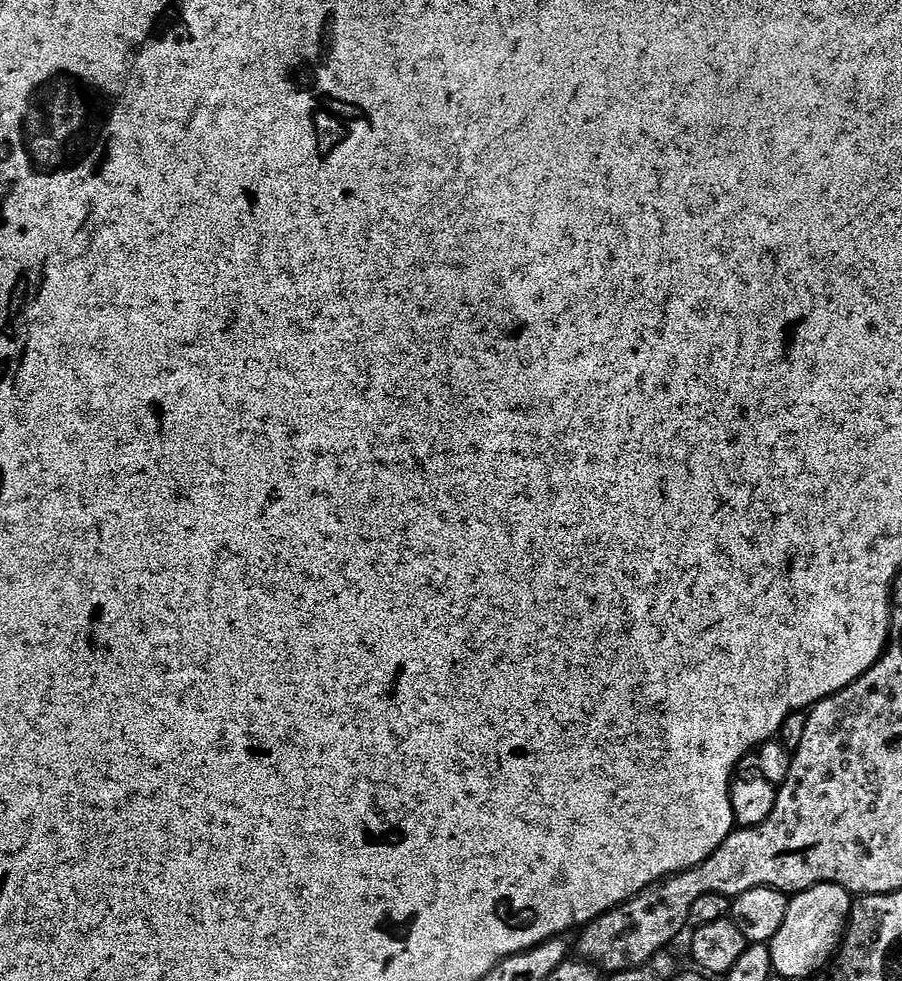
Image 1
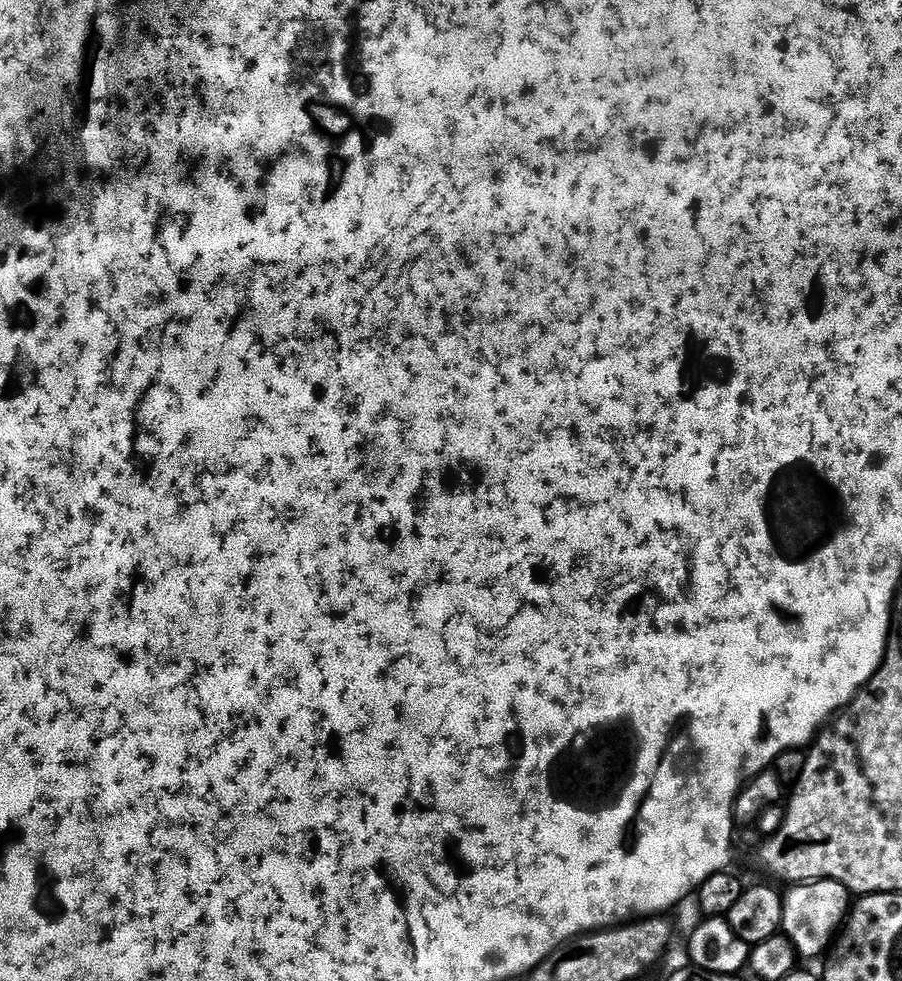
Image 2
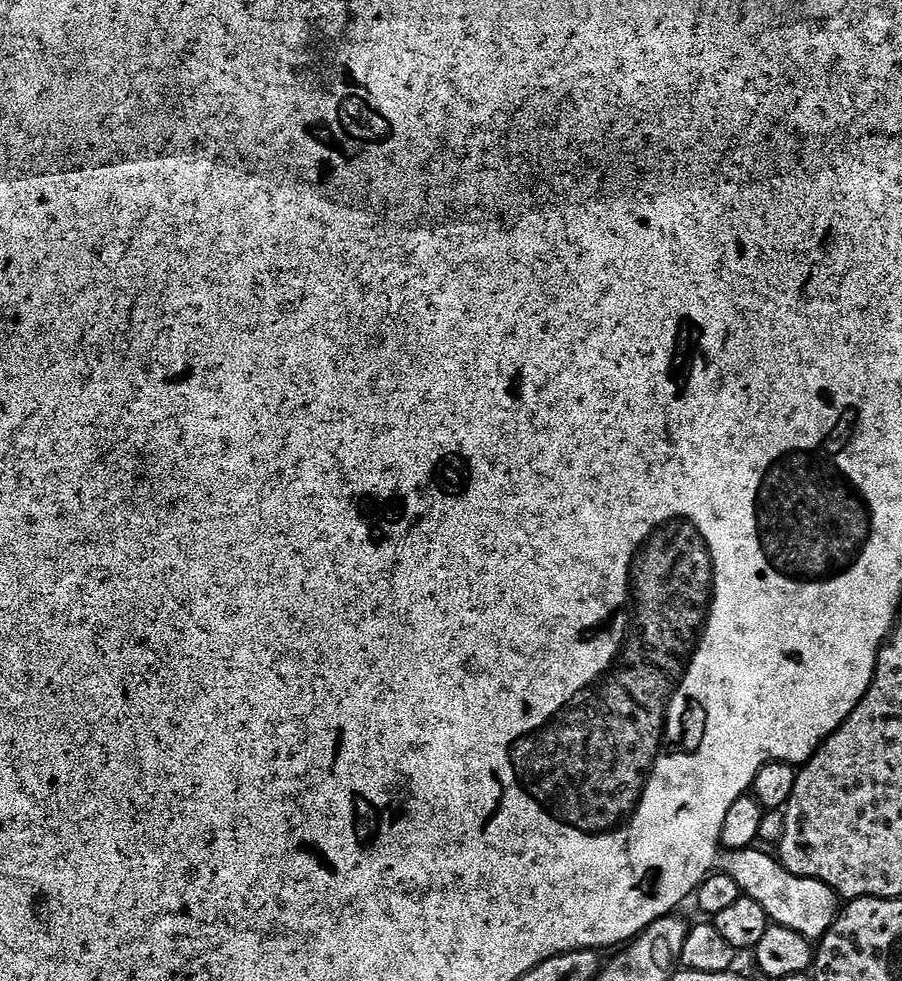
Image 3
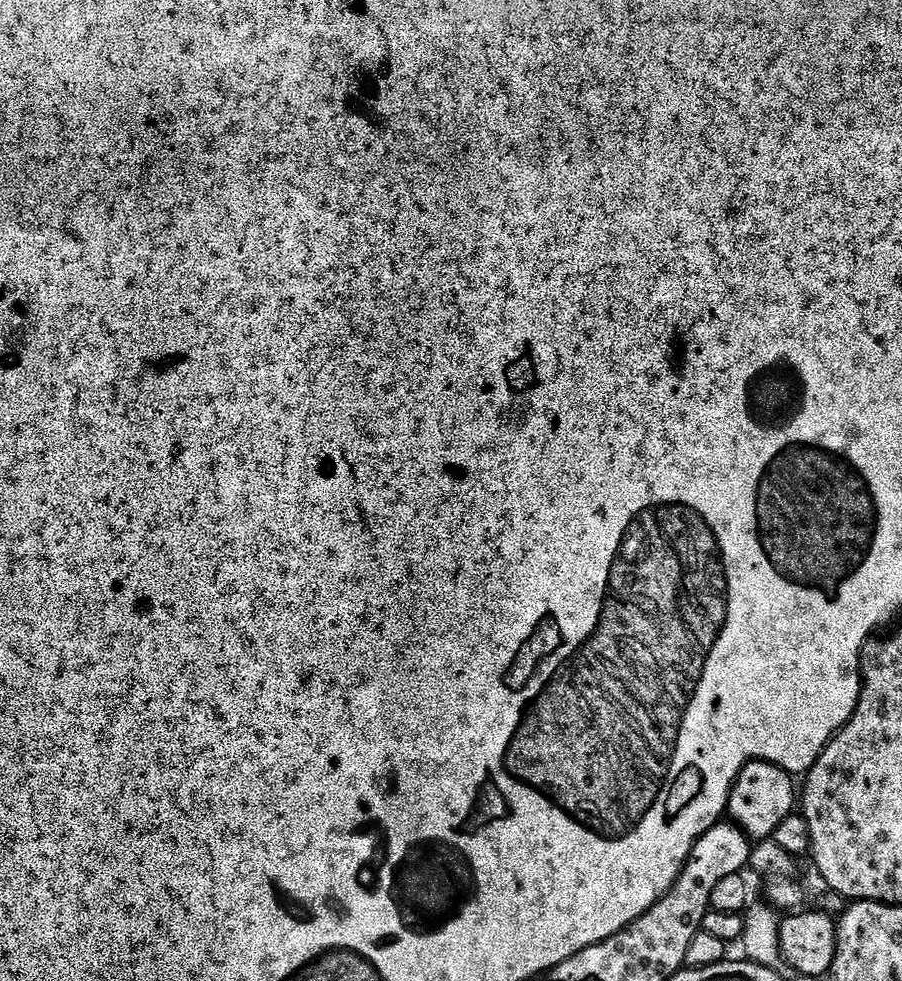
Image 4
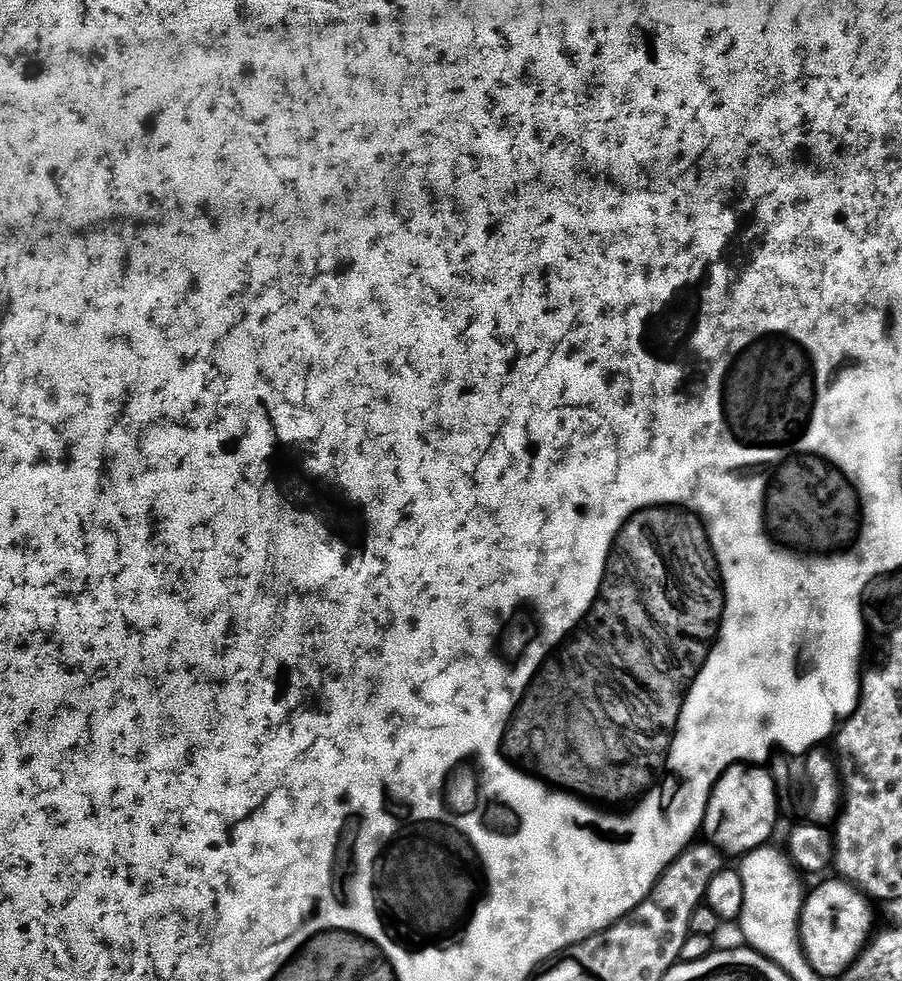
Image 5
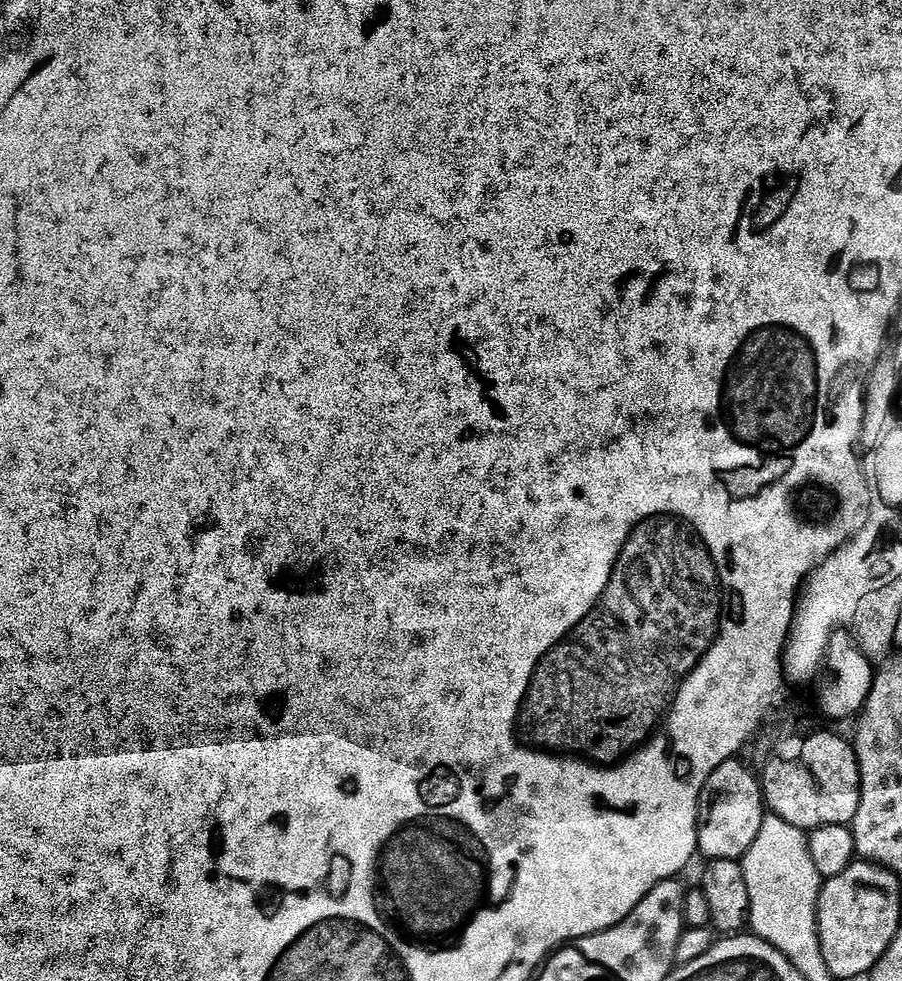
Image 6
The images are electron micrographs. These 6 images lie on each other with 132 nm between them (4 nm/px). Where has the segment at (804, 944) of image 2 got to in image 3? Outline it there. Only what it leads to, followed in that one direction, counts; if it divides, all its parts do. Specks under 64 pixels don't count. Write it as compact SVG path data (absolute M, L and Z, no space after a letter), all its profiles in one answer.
M734 850L734 860L726 860L726 871L738 882L741 893L766 910L772 924L781 924L813 942L827 934L838 915L836 891L820 880L795 876L784 869L775 855L767 856L757 850Z

